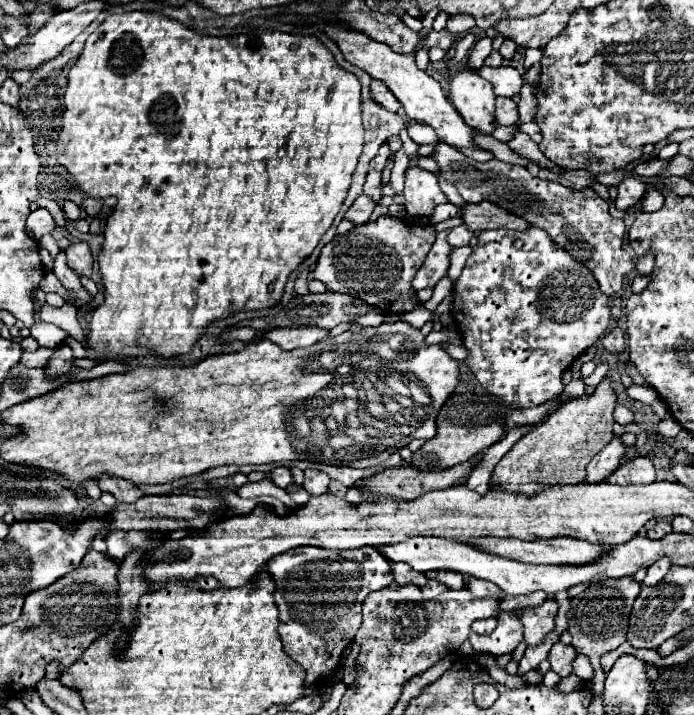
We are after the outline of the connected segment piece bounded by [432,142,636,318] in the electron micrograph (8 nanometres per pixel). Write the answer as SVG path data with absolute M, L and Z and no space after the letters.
M444 142L436 144L432 158L440 166L438 176L454 184L456 188L460 188L460 196L466 202L490 200L492 204L524 218L528 224L548 232L548 236L556 242L556 246L566 250L580 264L584 264L598 280L600 290L614 299L615 304L611 307L611 315L614 318L622 316L620 290L622 290L624 276L630 270L634 270L636 262L622 248L624 230L626 230L624 220L610 216L608 204L594 190L590 188L572 190L558 182L540 180L530 176L530 172L524 166L512 166L496 158L488 162L476 162Z

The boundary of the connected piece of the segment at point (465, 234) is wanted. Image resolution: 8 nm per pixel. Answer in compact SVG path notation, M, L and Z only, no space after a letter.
M456 226L456 228L450 228L448 230L448 242L450 246L464 246L464 244L470 244L474 234L468 232L464 226Z

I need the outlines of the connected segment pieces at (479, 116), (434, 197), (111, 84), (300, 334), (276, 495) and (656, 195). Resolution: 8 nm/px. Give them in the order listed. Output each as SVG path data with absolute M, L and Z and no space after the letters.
M464 66L448 80L448 92L454 108L464 122L484 134L492 134L494 126L494 90L476 70Z
M418 166L406 170L404 198L406 198L406 212L410 216L430 216L436 204L448 202L446 194L440 190L438 176Z
M132 10L110 14L88 36L78 62L68 72L68 88L64 94L66 110L56 146L58 162L74 176L80 190L94 198L116 196L118 200L114 212L106 220L106 240L98 258L106 300L90 318L88 346L98 350L100 358L138 358L146 354L170 358L188 352L202 334L202 328L212 320L226 318L238 310L274 306L282 296L290 272L312 254L324 232L334 222L350 188L350 176L364 144L360 90L360 80L340 68L330 50L312 34L300 36L270 30L262 36L208 36L160 12Z
M276 328L264 334L266 340L272 340L284 350L306 348L324 340L326 336L328 336L328 330L318 330L318 328Z
M264 478L260 482L248 482L248 484L240 486L238 496L240 498L256 498L256 500L280 500L286 506L290 506L290 500L292 500L292 496L288 496L286 490L272 484L270 478Z
M648 188L646 196L644 196L644 200L642 200L642 210L644 210L644 212L654 212L654 210L660 210L662 204L664 204L662 192L658 192L658 190L654 190L654 188Z

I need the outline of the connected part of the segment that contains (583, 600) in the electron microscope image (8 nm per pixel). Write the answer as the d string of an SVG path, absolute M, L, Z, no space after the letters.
M634 576L606 578L602 582L590 584L580 596L570 600L568 632L572 636L572 646L590 658L594 670L600 670L600 658L604 654L616 650L620 644L626 642L628 618L640 590L642 590L642 584L636 582Z

